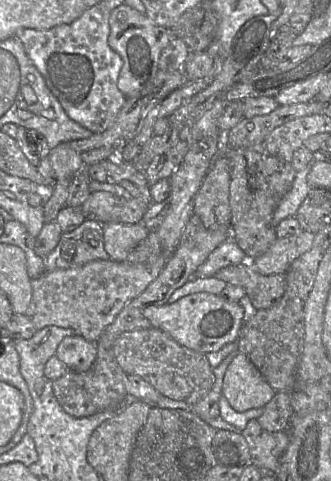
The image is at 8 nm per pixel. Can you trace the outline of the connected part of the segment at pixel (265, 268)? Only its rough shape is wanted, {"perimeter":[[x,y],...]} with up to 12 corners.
{"perimeter":[[301,229],[277,238],[250,263],[263,275],[286,273],[312,247]]}

